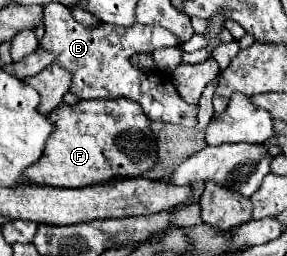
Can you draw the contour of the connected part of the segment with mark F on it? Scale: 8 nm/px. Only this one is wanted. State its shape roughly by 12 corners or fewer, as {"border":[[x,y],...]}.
{"border":[[131,99],[47,113],[55,129],[25,181],[83,187],[157,161]]}

